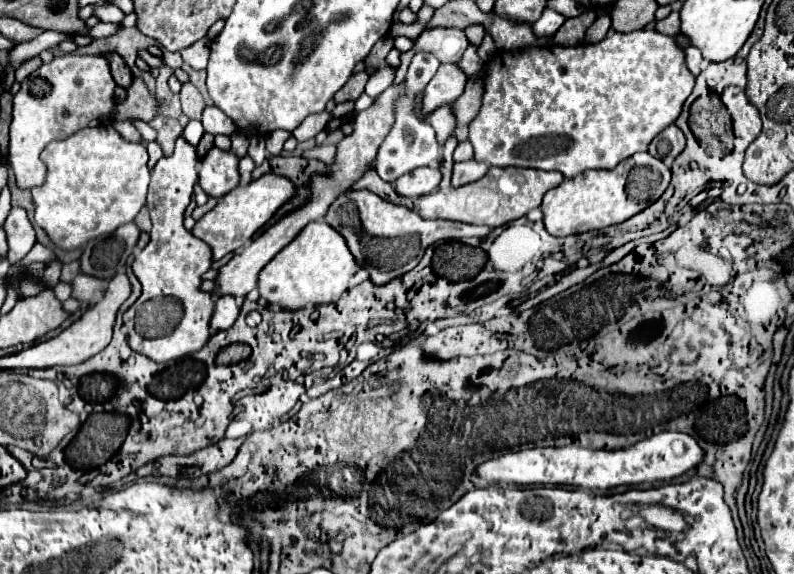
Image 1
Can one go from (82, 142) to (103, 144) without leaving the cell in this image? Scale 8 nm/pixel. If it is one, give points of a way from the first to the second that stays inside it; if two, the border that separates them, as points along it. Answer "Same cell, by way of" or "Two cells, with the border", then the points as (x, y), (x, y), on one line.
Same cell, by way of (92, 150)

